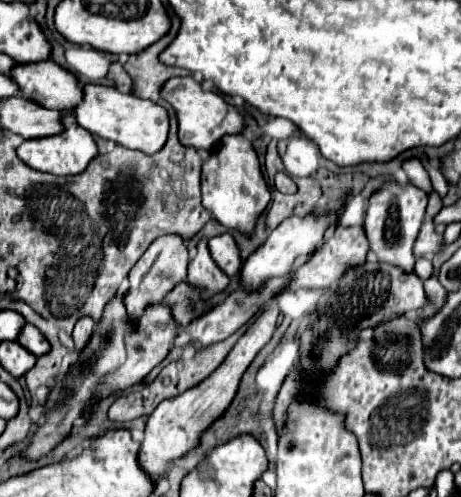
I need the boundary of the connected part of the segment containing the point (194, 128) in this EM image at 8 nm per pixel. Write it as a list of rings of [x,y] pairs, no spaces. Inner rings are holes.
[[[192,76],[170,78],[164,82],[160,96],[176,110],[178,116],[178,140],[184,146],[194,146],[202,150],[210,150],[220,142],[224,134],[238,134],[244,130],[244,120],[238,110],[224,102],[224,98],[216,92],[204,92],[202,86]]]

